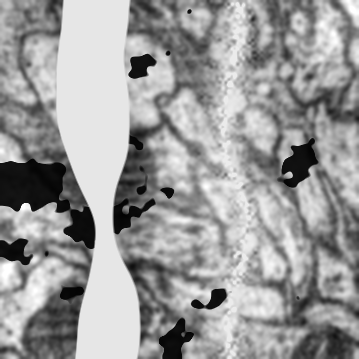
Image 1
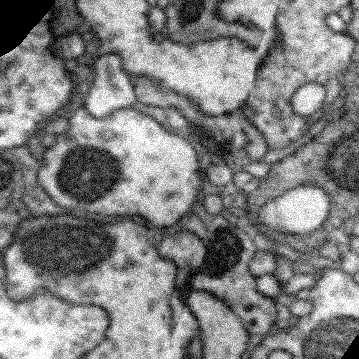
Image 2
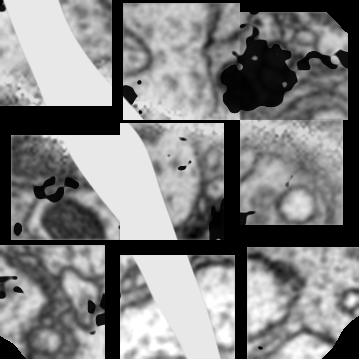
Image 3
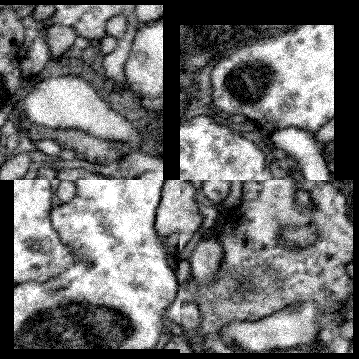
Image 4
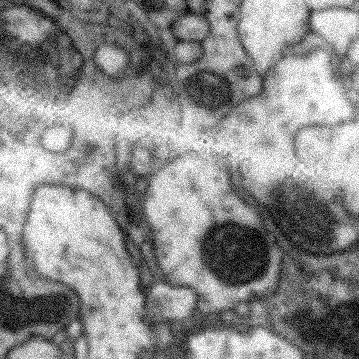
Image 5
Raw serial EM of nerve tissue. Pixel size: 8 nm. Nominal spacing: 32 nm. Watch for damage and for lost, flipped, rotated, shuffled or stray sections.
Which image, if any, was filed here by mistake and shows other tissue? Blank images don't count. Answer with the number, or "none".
1

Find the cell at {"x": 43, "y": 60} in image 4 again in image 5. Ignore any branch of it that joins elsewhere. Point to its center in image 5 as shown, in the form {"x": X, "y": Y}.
{"x": 188, "y": 53}

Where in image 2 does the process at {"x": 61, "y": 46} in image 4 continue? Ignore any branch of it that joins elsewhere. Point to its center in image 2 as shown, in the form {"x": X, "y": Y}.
{"x": 298, "y": 281}

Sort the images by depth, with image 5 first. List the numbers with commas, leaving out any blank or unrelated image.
5, 3, 2, 4

